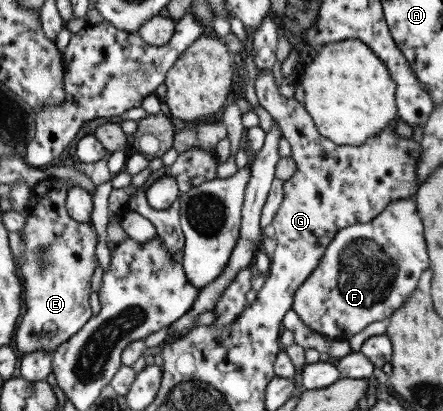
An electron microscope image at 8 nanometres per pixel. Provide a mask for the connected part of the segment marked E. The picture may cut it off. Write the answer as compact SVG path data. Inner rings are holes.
M58 178L41 179L32 187L29 207L24 211L24 229L20 231L20 238L25 249L19 267L24 280L26 313L16 332L17 348L24 355L40 349L55 351L93 317L90 280L99 265L96 257L98 236L91 222L78 223L66 212L68 190L70 188Z

